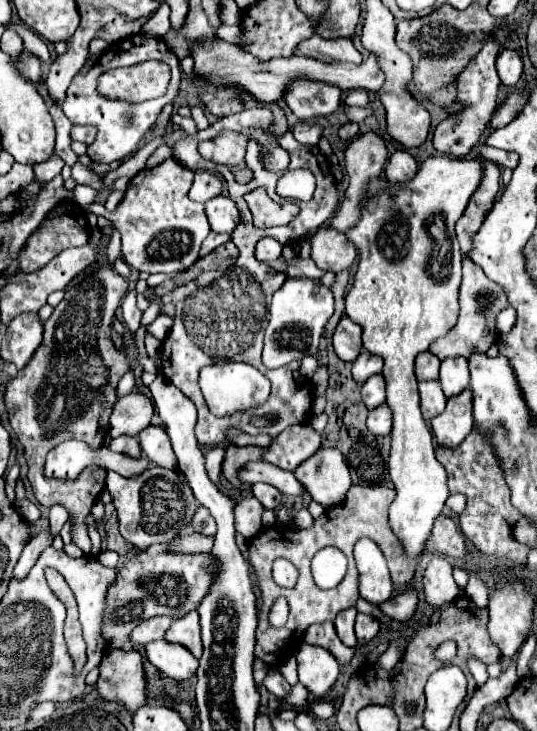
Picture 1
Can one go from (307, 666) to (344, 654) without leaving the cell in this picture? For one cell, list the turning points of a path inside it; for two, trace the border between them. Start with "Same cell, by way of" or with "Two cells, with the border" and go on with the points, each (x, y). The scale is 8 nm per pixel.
Two cells, with the border (303, 641), (309, 645), (325, 648), (341, 665)

